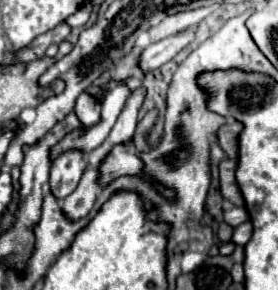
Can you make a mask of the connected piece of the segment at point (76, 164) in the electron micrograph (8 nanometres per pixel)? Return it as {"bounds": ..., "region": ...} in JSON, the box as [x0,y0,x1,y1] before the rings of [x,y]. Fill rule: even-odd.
{"bounds":[50,152,86,200],"region":[[[70,152],[62,154],[62,158],[56,158],[52,162],[50,170],[50,190],[58,200],[64,200],[68,194],[72,194],[86,170],[84,154]]]}

